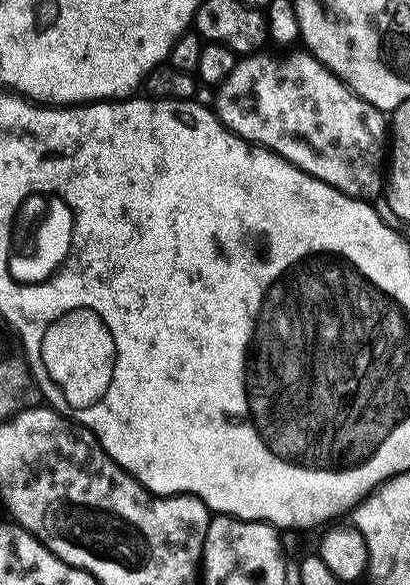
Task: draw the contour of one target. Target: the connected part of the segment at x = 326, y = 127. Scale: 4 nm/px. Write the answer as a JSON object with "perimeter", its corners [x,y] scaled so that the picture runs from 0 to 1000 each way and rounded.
{"perimeter":[[[729,85],[712,92],[624,89],[585,97],[568,123],[559,123],[559,130],[529,150],[527,161],[534,162],[520,176],[524,195],[554,221],[600,243],[663,256],[746,297],[759,297],[856,338],[915,342],[922,332],[927,337],[937,330],[939,279],[949,270],[949,209],[937,190],[863,161],[756,89]]]}

